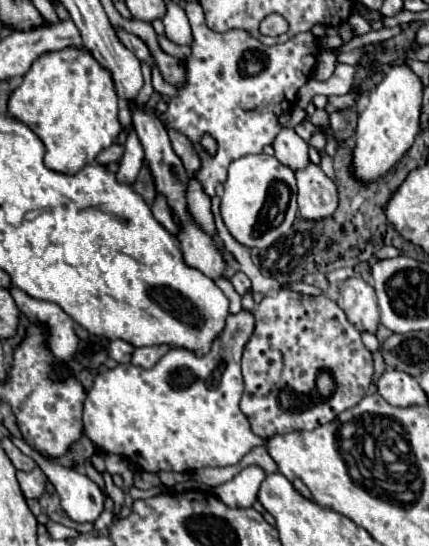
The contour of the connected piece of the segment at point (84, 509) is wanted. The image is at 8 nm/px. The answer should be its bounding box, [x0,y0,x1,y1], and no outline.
[27,449,105,523]

